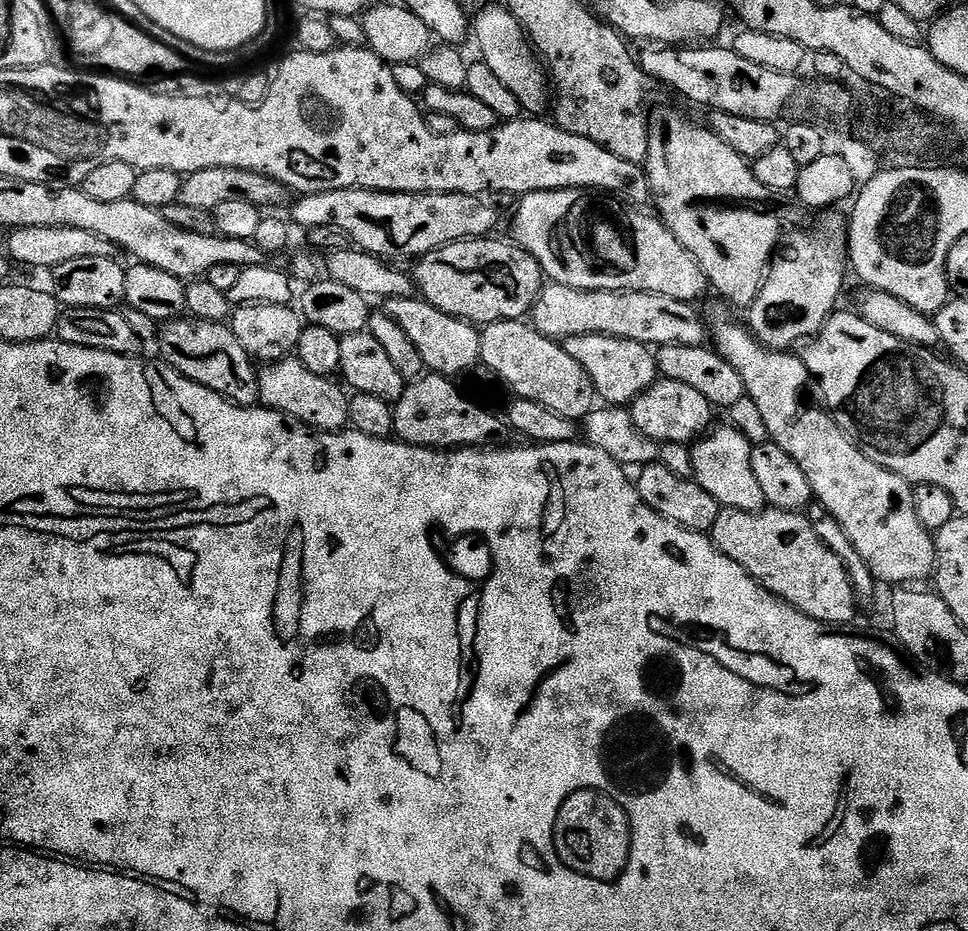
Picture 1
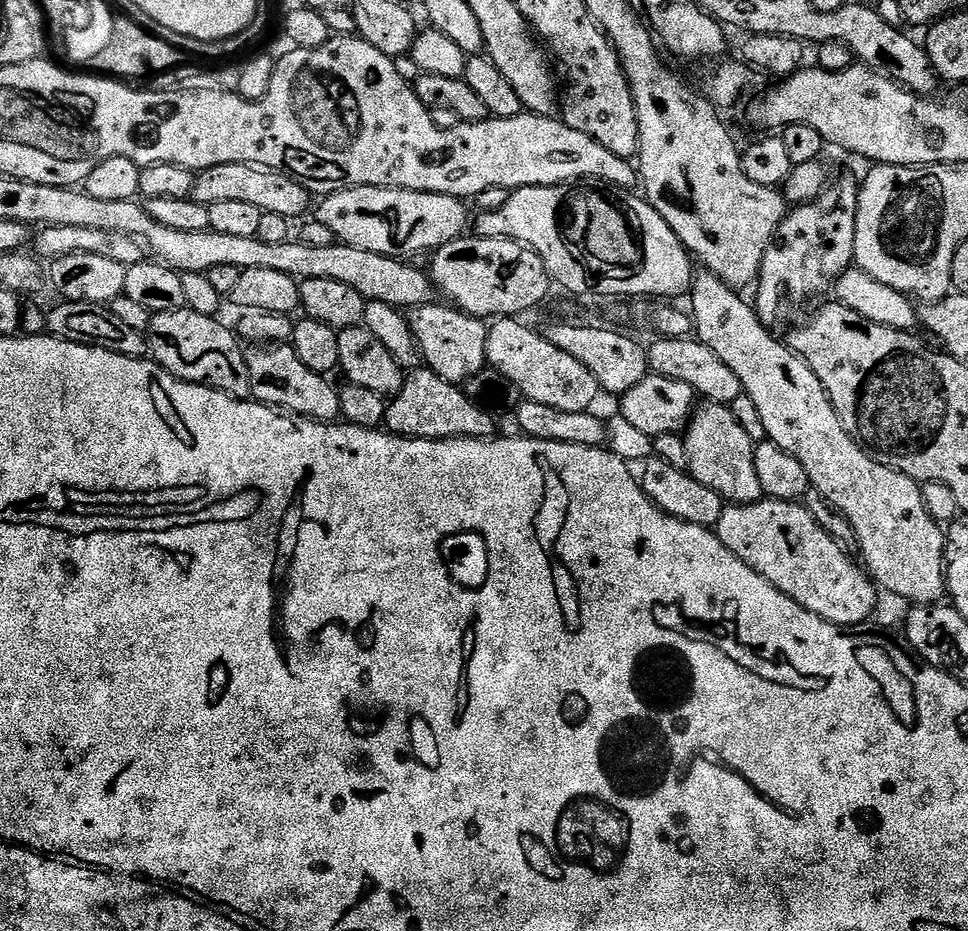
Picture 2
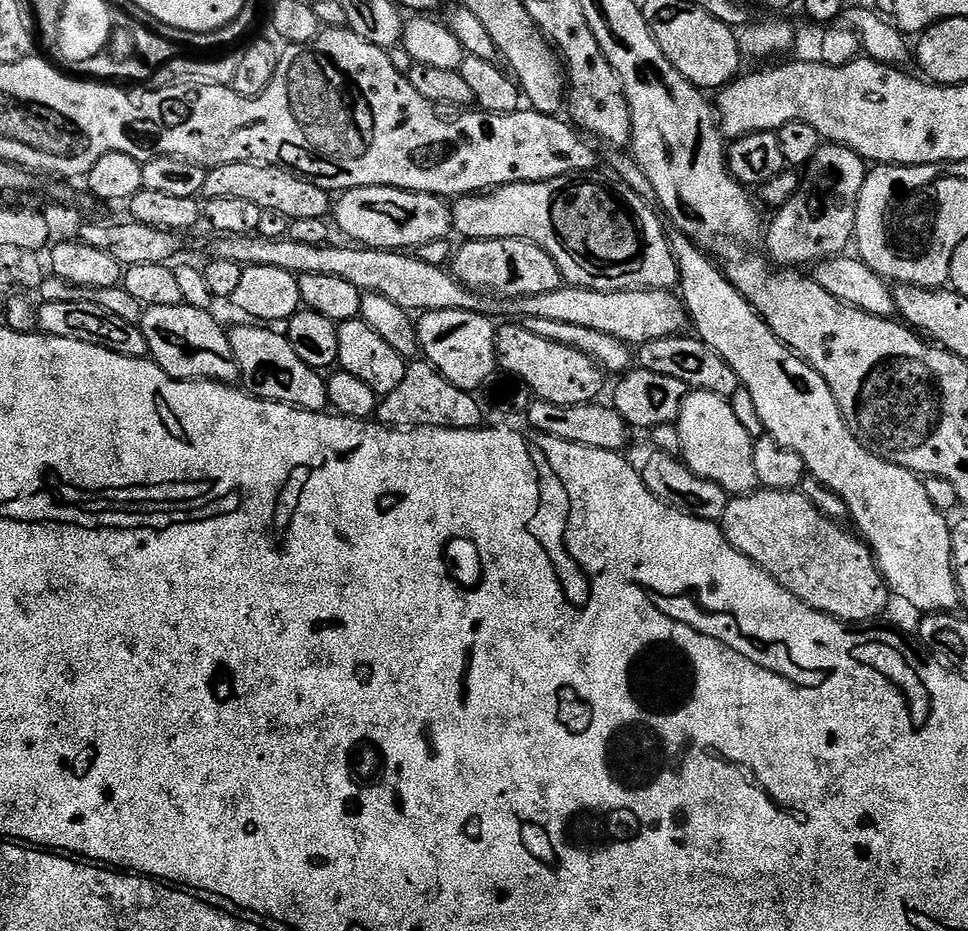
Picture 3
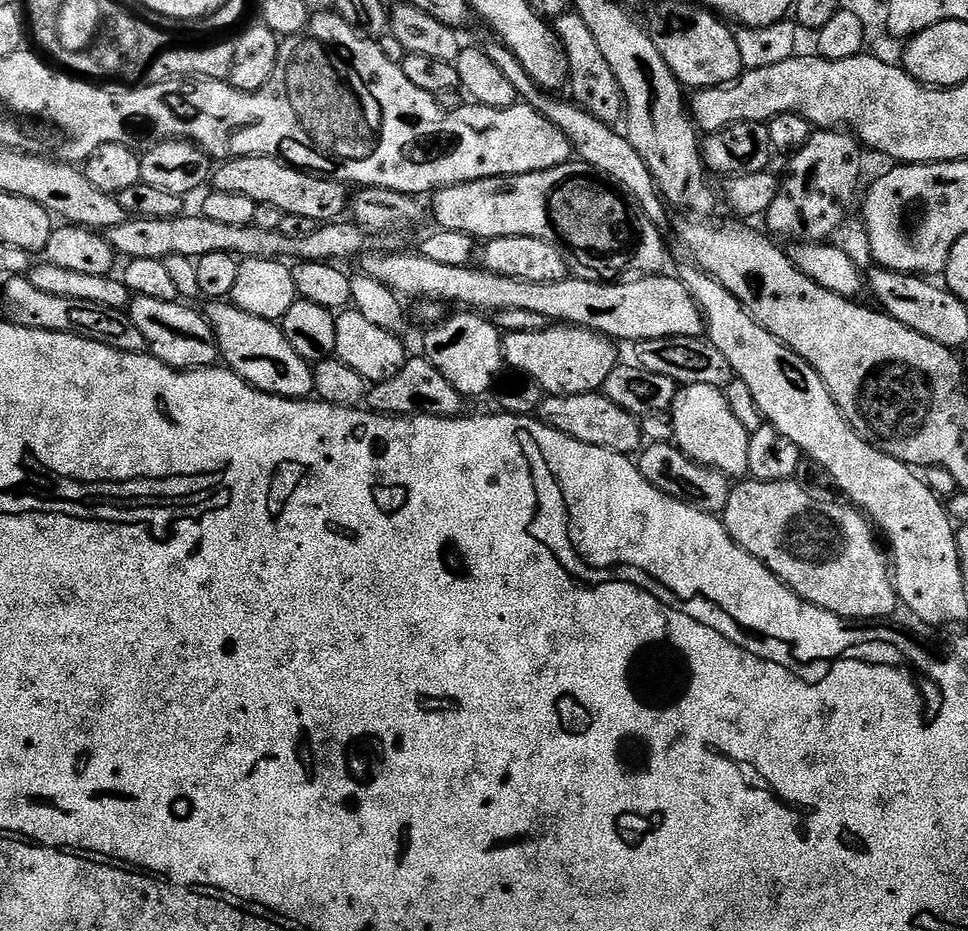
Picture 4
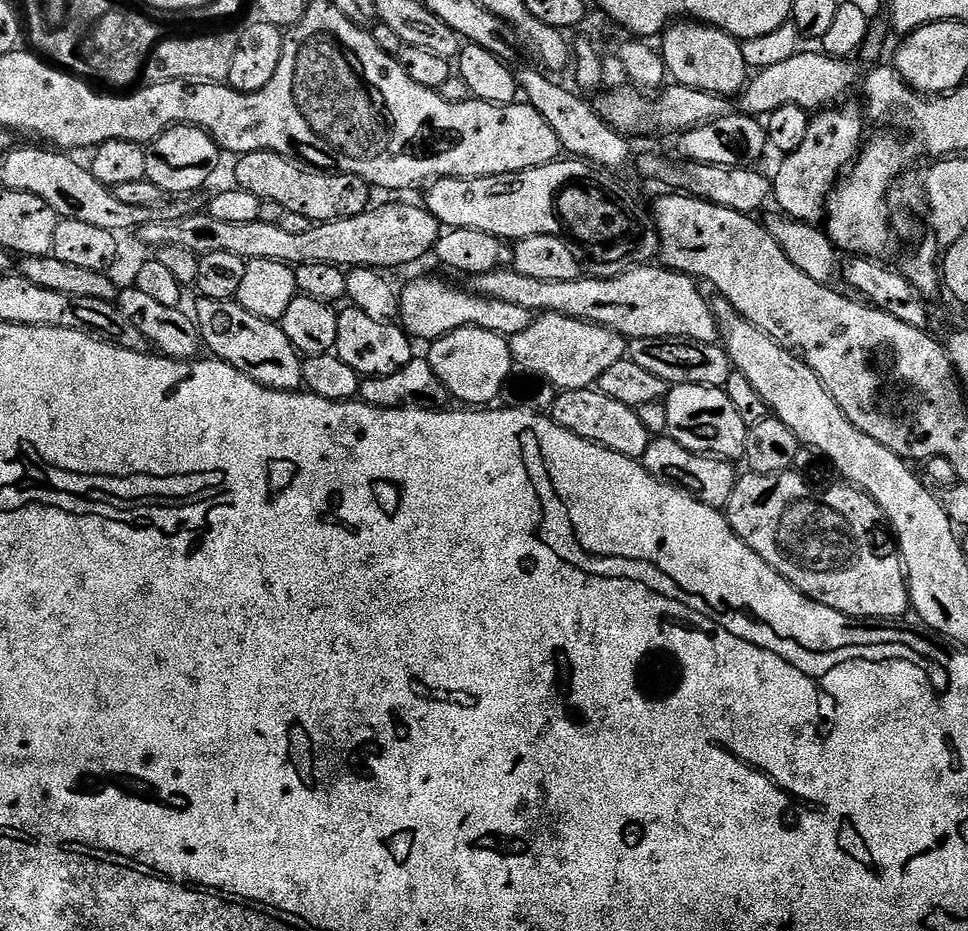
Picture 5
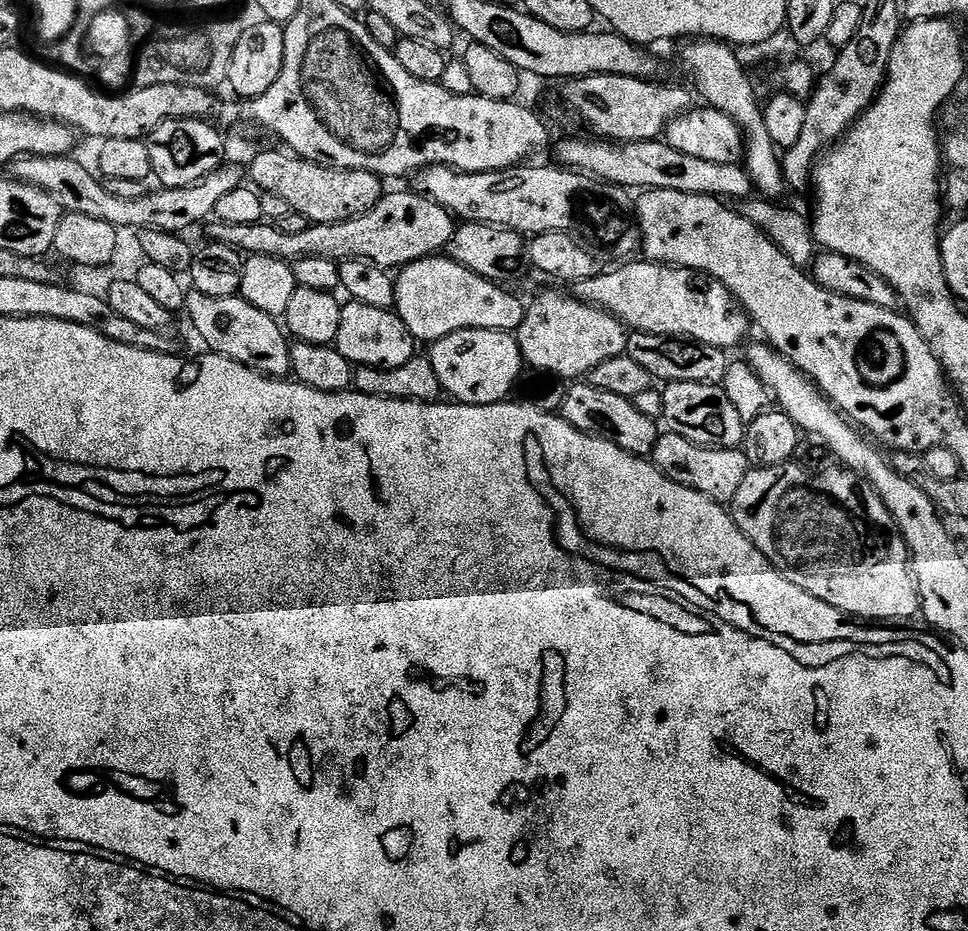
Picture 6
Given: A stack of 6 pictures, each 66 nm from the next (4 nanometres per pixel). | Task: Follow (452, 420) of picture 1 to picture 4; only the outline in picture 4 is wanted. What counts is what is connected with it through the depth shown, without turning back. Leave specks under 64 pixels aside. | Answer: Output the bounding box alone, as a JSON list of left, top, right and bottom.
[366,354,465,418]

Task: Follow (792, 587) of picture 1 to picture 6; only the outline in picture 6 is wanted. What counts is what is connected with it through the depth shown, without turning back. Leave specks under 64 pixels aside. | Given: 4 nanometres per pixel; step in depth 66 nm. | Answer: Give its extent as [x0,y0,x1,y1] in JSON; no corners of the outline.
[730,462,920,620]

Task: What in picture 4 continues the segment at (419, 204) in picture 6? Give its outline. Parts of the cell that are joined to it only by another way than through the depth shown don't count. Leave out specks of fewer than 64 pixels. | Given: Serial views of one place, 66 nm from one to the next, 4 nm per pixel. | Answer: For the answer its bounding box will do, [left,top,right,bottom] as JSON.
[107,214,362,262]

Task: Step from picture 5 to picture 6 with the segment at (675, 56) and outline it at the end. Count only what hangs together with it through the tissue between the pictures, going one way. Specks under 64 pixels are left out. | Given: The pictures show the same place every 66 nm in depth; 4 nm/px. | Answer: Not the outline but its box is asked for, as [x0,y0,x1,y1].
[680,38,786,198]

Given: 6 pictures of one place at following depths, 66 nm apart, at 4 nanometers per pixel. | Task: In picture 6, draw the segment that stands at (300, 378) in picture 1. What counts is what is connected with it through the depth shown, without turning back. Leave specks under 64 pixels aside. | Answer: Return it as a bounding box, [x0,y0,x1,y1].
[186,290,291,378]

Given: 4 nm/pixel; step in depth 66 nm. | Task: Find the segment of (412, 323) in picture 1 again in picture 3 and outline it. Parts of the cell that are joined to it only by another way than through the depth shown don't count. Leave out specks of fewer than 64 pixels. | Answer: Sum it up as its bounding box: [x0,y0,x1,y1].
[416,310,497,393]

